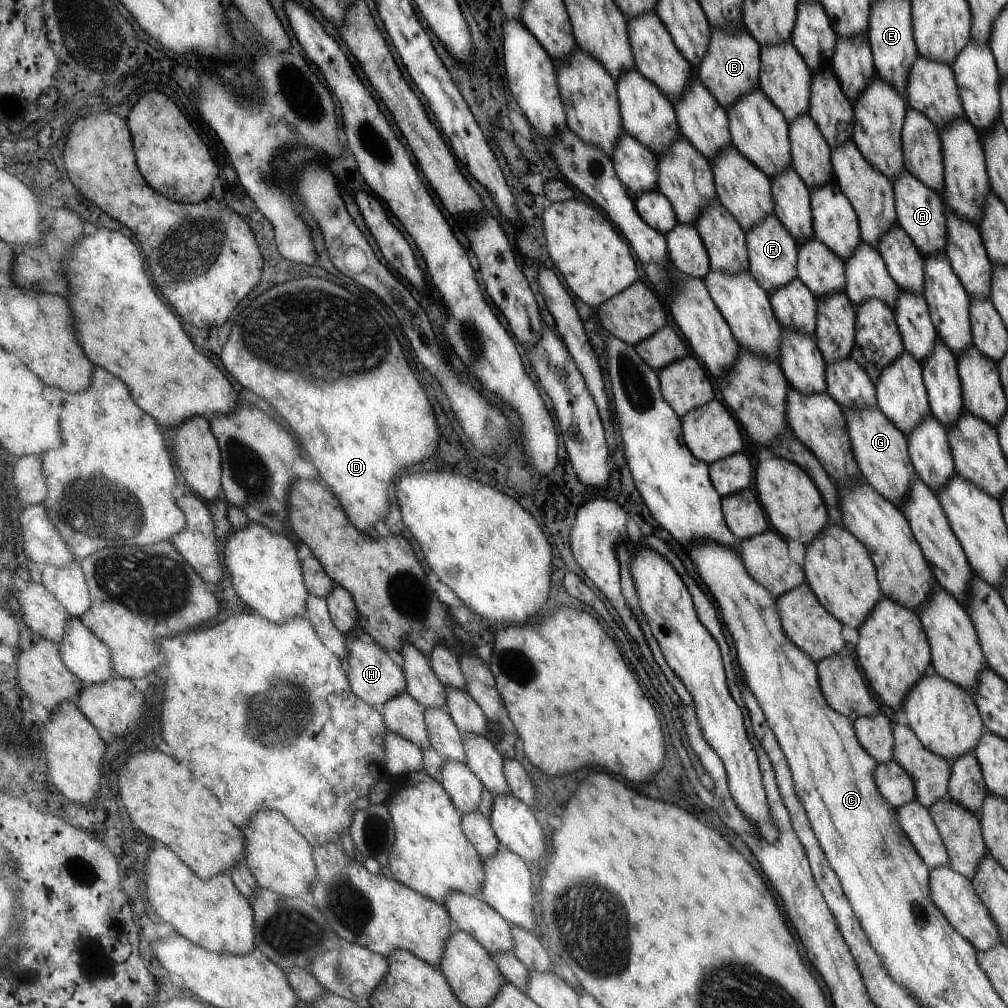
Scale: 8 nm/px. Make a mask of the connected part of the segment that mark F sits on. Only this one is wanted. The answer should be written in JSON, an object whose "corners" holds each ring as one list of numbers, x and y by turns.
{"corners":[[774,214,764,221,758,222,752,229,746,232,749,252,749,270,754,275,759,285,765,291,774,293,784,285,788,285,799,276,797,272,799,260,799,246,791,231,780,222]]}

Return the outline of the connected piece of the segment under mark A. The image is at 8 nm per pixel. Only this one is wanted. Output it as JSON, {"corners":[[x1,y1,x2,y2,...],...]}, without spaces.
{"corners":[[907,168,896,177,894,182,898,224,908,233,923,255,938,255,944,252,947,256,948,218,945,215,945,204,938,192,926,186]]}

